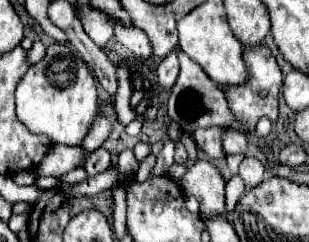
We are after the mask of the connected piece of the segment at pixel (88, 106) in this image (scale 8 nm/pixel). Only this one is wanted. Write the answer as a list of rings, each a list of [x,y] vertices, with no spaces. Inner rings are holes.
[[[53,43],[45,57],[31,65],[17,85],[17,117],[33,133],[47,135],[53,143],[81,145],[97,115],[97,79],[87,63],[67,43]]]

